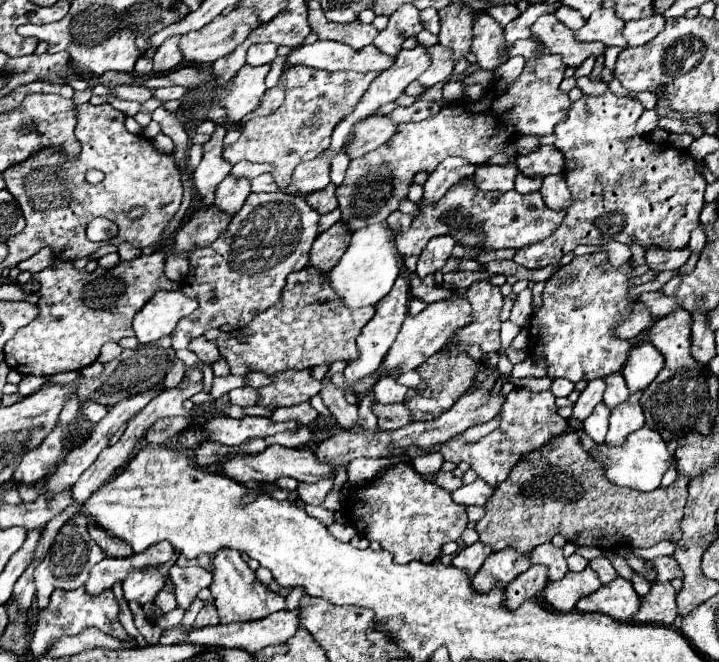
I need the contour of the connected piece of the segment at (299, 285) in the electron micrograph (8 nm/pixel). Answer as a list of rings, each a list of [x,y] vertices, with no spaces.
[[[311,267],[291,273],[283,289],[281,301],[269,307],[265,313],[257,315],[249,327],[243,331],[247,337],[235,341],[231,333],[219,329],[210,329],[203,336],[212,340],[219,353],[229,361],[233,375],[245,375],[251,371],[261,371],[267,375],[289,371],[289,369],[313,369],[317,365],[331,365],[345,359],[347,363],[357,359],[355,339],[361,333],[361,327],[375,315],[375,307],[347,309],[339,295],[331,289],[329,273],[319,273]]]

